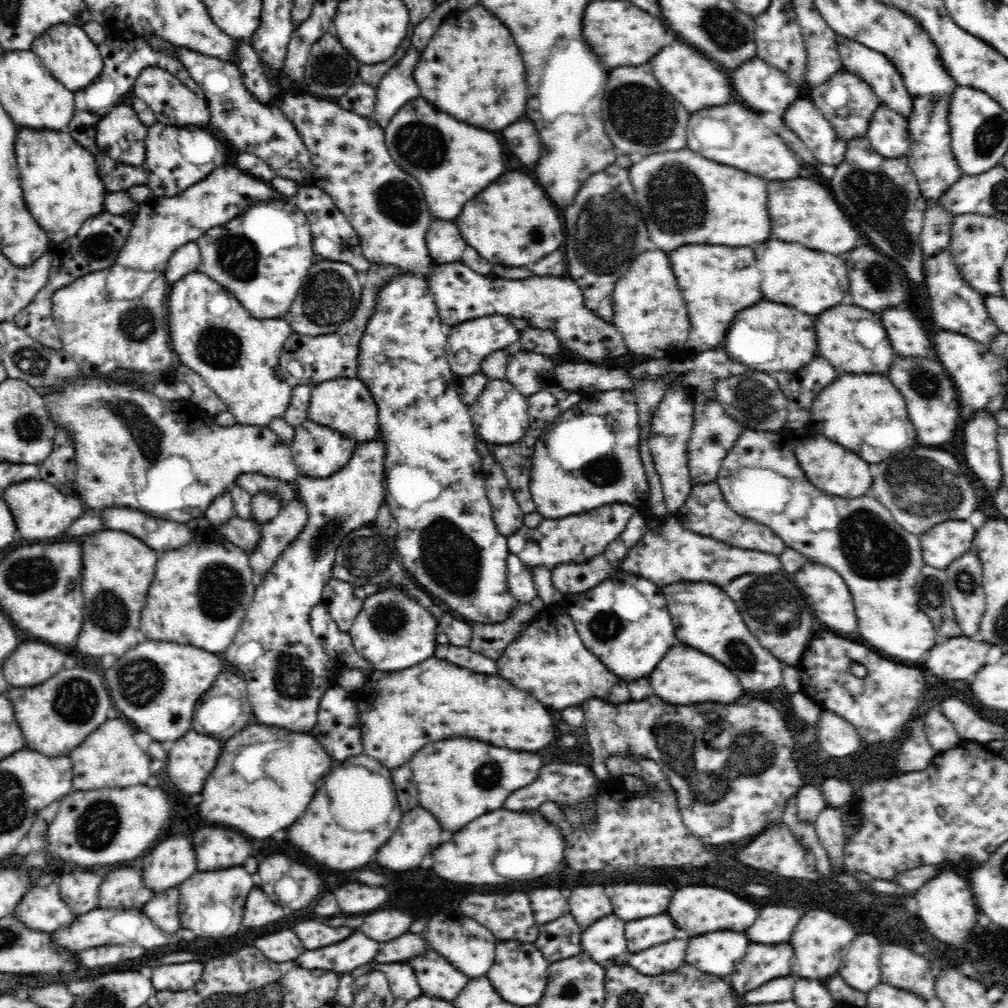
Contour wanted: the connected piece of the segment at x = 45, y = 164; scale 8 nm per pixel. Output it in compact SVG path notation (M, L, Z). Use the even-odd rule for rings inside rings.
M29 127L18 128L15 140L15 158L20 172L25 205L46 231L49 240L61 243L76 236L88 218L104 212L106 190L100 181L94 156L80 148L70 134Z

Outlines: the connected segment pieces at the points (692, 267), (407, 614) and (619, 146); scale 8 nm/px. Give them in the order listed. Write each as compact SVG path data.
M680 246L680 250L672 250L670 262L678 278L678 286L684 296L692 324L686 348L696 354L720 345L734 314L756 304L762 298L762 276L754 266L756 258L752 248Z
M390 581L362 600L362 608L350 627L349 636L357 654L369 660L373 670L393 672L434 657L439 645L439 620L440 617L434 616L413 594L409 594L403 584Z
M650 64L612 70L603 98L601 117L604 118L606 134L619 154L636 158L686 146L690 114L669 92L660 88Z

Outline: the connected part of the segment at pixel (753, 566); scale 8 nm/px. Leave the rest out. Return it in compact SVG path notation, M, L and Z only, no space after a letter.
M670 515L663 528L646 531L628 550L612 573L626 572L648 579L659 587L675 582L716 582L716 586L726 586L732 578L742 574L774 574L780 570L780 559L774 554L762 554L756 550L728 548L722 541L696 534Z

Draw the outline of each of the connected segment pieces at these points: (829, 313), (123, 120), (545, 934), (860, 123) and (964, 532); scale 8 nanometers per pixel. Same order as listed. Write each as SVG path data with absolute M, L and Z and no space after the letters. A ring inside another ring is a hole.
M834 306L832 310L826 310L824 314L820 314L816 318L816 340L818 340L818 352L834 366L834 368L840 368L844 372L856 372L856 374L872 374L874 368L880 368L884 370L890 362L892 362L892 348L888 344L888 338L884 334L884 330L880 328L880 336L856 336L856 326L860 320L874 320L874 322L880 322L876 314L868 312L868 310L862 310L858 306ZM868 338L870 338L870 344L876 342L874 348L868 348Z
M120 103L96 125L97 146L117 165L144 166L147 128L131 106Z
M566 913L555 921L539 925L539 935L535 945L548 964L558 962L583 951L582 933L583 928L576 922L572 913Z
M846 70L834 73L824 84L816 86L810 92L810 96L814 104L818 106L818 110L824 114L824 118L834 127L836 134L846 142L866 137L874 112L882 106L880 99L870 86L860 77Z
M952 519L919 535L925 564L944 571L957 558L972 552L974 530L969 521Z

